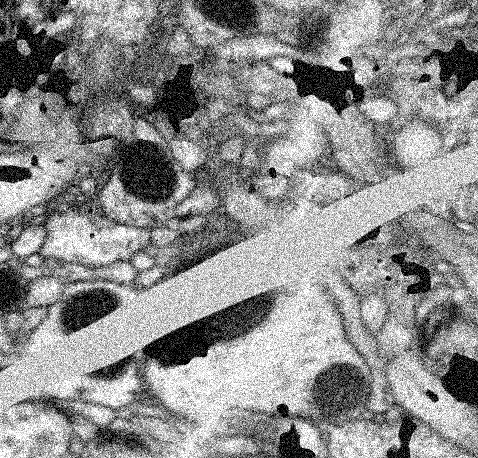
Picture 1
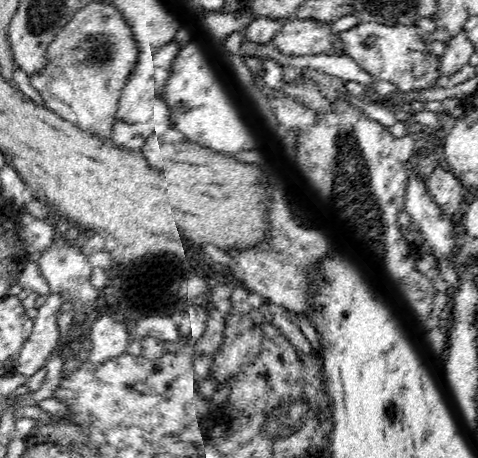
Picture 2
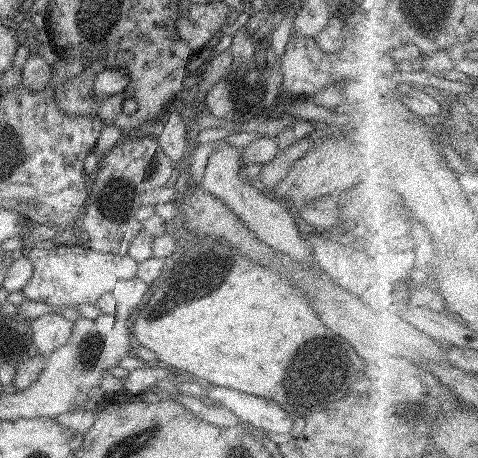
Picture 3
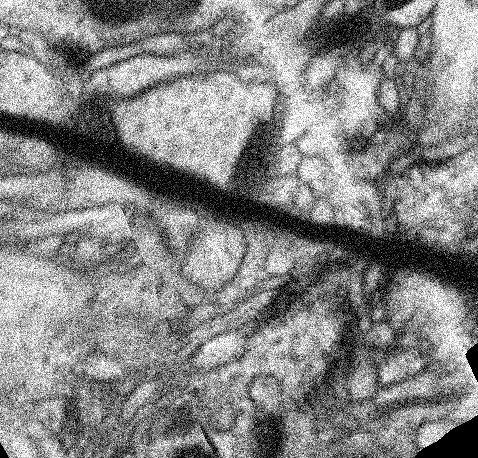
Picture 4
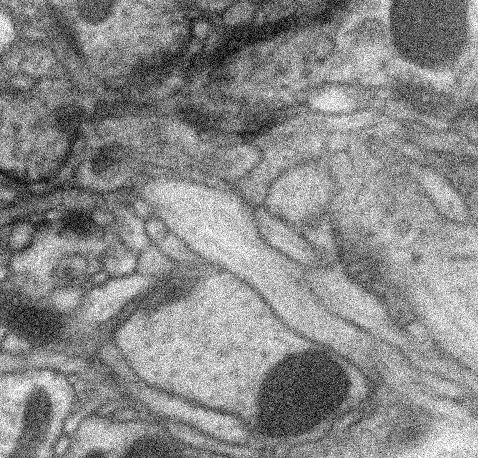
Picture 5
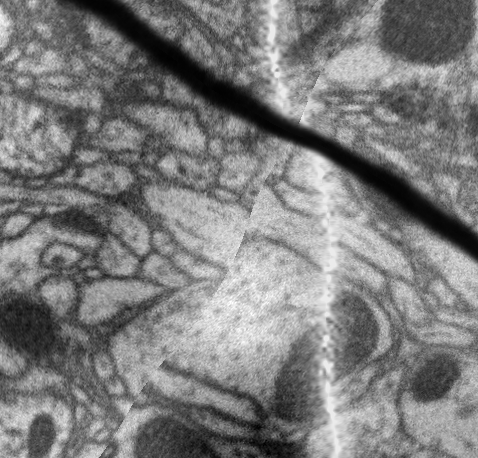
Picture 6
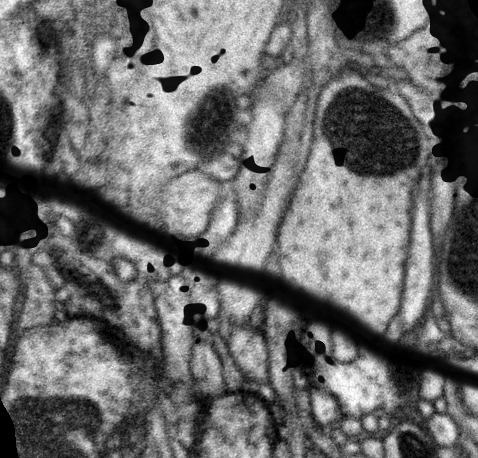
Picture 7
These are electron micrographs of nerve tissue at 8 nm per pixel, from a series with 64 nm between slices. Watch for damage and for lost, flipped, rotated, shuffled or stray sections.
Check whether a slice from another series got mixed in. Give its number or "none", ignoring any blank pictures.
2

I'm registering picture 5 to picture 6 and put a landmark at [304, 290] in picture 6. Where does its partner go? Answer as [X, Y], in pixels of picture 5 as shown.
[263, 335]

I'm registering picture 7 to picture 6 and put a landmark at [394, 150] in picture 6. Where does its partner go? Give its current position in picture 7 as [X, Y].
[94, 119]

